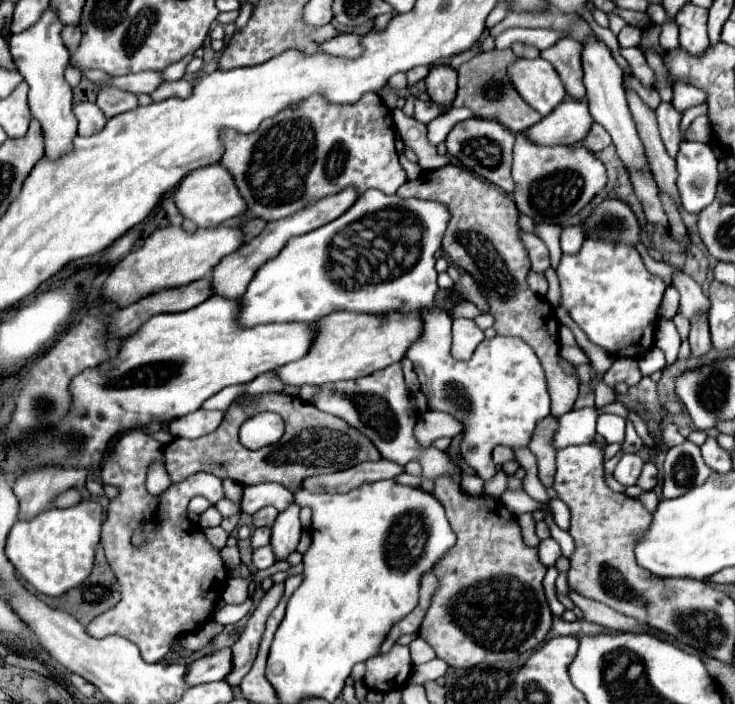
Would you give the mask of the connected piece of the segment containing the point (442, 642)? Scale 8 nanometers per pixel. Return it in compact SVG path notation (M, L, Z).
M439 477L435 481L433 495L443 503L451 529L457 535L457 543L435 565L435 575L441 581L441 589L433 597L433 603L419 629L419 637L425 639L437 657L447 661L451 667L475 667L479 663L515 661L521 653L545 641L551 629L553 617L543 593L543 577L547 573L547 567L539 563L537 549L523 543L515 517L501 501L485 499L481 495L473 497L449 477Z

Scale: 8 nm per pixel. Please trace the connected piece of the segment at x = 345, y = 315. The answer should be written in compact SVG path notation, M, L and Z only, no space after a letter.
M339 311L319 319L317 337L309 353L293 363L287 363L275 373L285 385L325 385L335 381L349 381L367 377L391 363L397 363L405 357L409 345L417 341L423 331L421 313L399 313L391 311L385 315L369 315L355 311Z

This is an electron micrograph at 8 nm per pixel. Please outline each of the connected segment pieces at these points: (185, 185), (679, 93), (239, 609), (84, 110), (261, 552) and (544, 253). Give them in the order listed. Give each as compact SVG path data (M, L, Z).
M219 163L189 173L175 189L175 203L177 203L177 209L183 213L183 217L191 219L201 229L217 227L223 221L243 215L247 211L247 203L241 199L231 173L225 171Z
M679 81L679 83L673 85L673 101L671 101L671 105L675 109L679 109L679 113L683 113L689 107L705 103L705 99L707 99L705 91L697 89L697 87L693 87L691 84Z
M247 599L241 605L225 605L223 609L215 611L215 621L219 621L221 625L235 625L249 613L249 609L251 609L251 599Z
M81 102L73 106L73 113L78 121L78 135L89 137L103 129L107 123L107 117L95 103Z
M271 545L253 551L253 557L251 557L251 567L253 567L253 569L267 569L267 567L271 567L273 563L275 563L275 555L273 555Z
M521 231L521 241L527 247L529 259L531 259L531 269L537 273L545 273L545 269L549 267L549 251L545 247L545 243L527 231Z

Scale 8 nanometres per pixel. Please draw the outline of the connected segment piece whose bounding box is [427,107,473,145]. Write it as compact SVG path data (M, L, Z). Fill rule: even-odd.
M453 107L449 113L445 113L445 115L439 115L439 117L435 117L433 121L429 121L427 123L427 131L429 131L429 141L433 143L433 145L439 145L441 141L445 141L445 137L447 137L447 133L451 131L451 127L457 123L457 121L463 121L463 119L469 119L469 117L473 117L473 113L469 111L469 109L457 109L457 107Z

